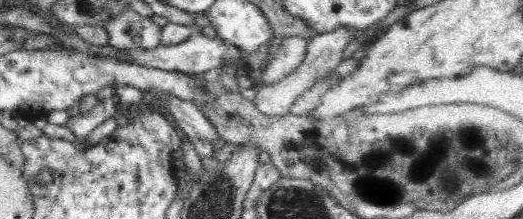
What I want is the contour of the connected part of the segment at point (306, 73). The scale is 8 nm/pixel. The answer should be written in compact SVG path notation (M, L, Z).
M340 28L334 29L330 33L318 34L310 39L304 62L291 75L274 85L263 86L258 90L258 95L253 101L258 111L268 117L290 113L290 109L298 97L312 89L312 85L326 78L327 74L330 74L341 64L344 48L355 40L356 33L360 33L360 31L355 28Z

